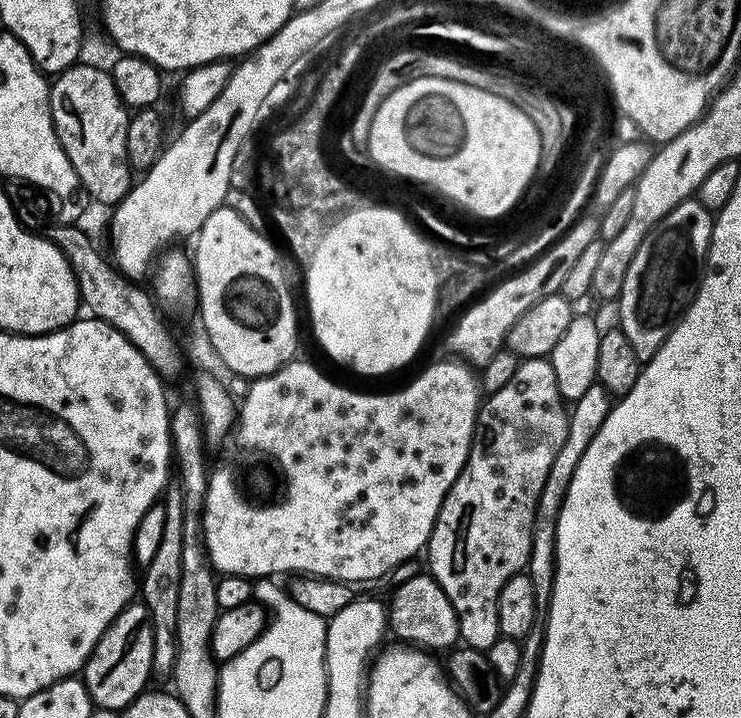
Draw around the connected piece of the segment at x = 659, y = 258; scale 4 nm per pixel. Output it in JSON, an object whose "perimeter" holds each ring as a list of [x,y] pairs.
{"perimeter":[[[695,198],[686,199],[678,206],[674,206],[674,210],[667,212],[650,229],[638,246],[638,254],[630,258],[630,266],[626,266],[626,278],[622,278],[622,290],[618,297],[618,305],[620,304],[618,327],[626,334],[630,346],[634,346],[634,354],[638,354],[642,362],[652,360],[654,354],[658,354],[658,350],[692,303],[692,297],[696,294],[698,281],[706,263],[708,246],[712,242],[713,223],[713,213],[709,212],[706,206],[702,206]]]}

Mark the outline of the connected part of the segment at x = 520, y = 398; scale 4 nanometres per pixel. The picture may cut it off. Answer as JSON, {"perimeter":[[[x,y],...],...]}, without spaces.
{"perimeter":[[[524,358],[517,363],[514,374],[510,377],[510,382],[506,382],[506,386],[502,386],[502,390],[491,393],[481,403],[480,410],[476,414],[476,429],[472,435],[472,445],[468,451],[468,457],[458,474],[458,478],[444,495],[444,501],[438,510],[438,518],[434,522],[434,530],[430,534],[426,549],[427,571],[438,582],[438,586],[442,586],[442,590],[446,590],[446,598],[450,598],[450,602],[458,614],[460,640],[465,648],[473,648],[476,651],[487,653],[488,648],[494,646],[496,640],[501,639],[500,627],[498,626],[498,594],[502,594],[502,586],[506,586],[506,582],[510,582],[510,578],[521,575],[528,567],[528,559],[532,549],[532,527],[536,517],[538,498],[542,494],[542,486],[546,486],[546,474],[550,474],[550,465],[554,462],[554,457],[558,454],[558,450],[562,450],[562,442],[566,442],[568,413],[566,401],[558,390],[558,378],[554,374],[551,359]]]}

